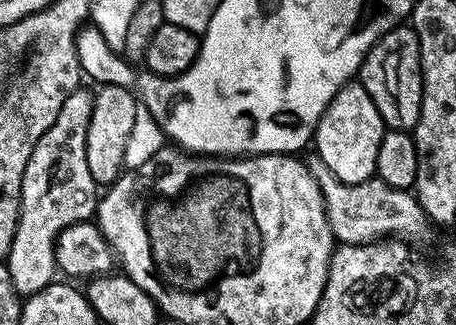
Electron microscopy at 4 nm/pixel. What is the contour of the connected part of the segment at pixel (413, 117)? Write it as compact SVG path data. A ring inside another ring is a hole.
M399 26L385 32L366 53L360 69L360 82L376 102L383 125L390 130L413 130L420 118L422 63L413 28Z

